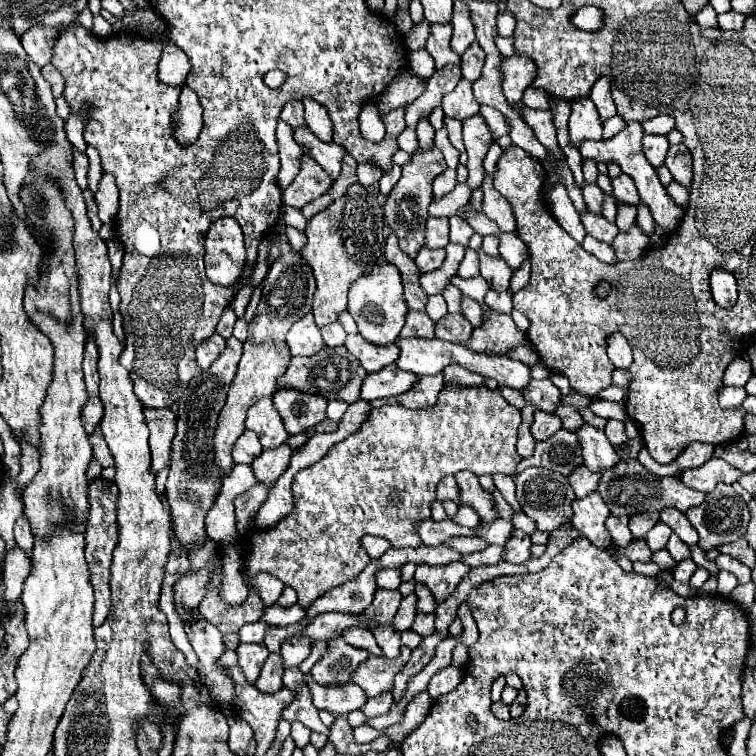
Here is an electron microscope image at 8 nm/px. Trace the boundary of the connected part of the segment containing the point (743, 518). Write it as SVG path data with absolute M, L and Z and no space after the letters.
M717 484L715 490L705 496L703 504L687 510L687 518L693 524L693 528L699 532L699 548L711 550L725 542L735 542L743 538L745 526L749 522L749 510L745 500L733 490L731 484Z

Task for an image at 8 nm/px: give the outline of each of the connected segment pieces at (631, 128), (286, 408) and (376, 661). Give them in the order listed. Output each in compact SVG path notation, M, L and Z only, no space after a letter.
M629 122L617 136L609 138L609 140L585 140L581 142L579 146L579 152L585 160L595 160L595 162L615 162L625 174L629 174L633 180L635 180L635 186L639 190L639 196L641 200L649 206L655 222L665 230L665 232L671 232L679 226L685 210L681 206L677 206L671 196L667 194L665 186L659 182L659 176L655 172L653 166L649 166L643 150L641 150L641 138L643 138L643 128L639 122Z
M277 390L273 394L273 402L289 434L301 434L325 420L325 398L301 394L297 390Z
M401 646L401 656L395 660L369 656L353 674L353 682L359 684L369 696L381 696L383 692L393 692L393 678L405 668L411 658L411 648Z

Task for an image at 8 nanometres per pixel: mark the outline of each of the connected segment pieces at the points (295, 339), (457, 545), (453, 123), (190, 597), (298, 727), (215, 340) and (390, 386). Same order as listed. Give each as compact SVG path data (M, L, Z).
M313 314L303 316L297 320L289 334L287 334L287 344L293 356L313 356L321 348L325 348L325 342L321 338L321 330L313 322Z
M473 536L473 538L453 538L447 542L447 546L453 546L461 554L475 554L475 552L485 550L489 546L489 542L485 542L479 536Z
M445 118L443 122L445 122L445 128L447 128L447 132L449 132L451 144L453 144L459 152L465 152L465 146L463 146L463 140L461 140L461 122L459 122L459 120L449 120L449 118Z
M189 572L181 576L180 579L173 584L173 594L175 594L175 608L177 614L183 622L191 620L199 610L197 604L203 598L203 586L205 582L209 582L209 572Z
M293 722L291 724L291 738L293 738L293 742L295 742L297 748L305 748L309 744L311 730L307 726L303 726L301 722Z
M215 332L215 334L213 334L211 338L207 338L201 346L197 346L197 364L199 364L203 370L207 370L207 368L217 360L217 356L219 356L223 350L225 350L225 338Z
M389 364L379 372L367 374L367 378L361 384L361 398L375 400L375 398L399 396L405 390L409 390L415 380L417 380L415 374L409 374L405 370L399 370L395 364Z

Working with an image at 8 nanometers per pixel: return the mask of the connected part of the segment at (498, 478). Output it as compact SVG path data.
M493 474L493 482L495 482L495 488L503 494L503 498L507 500L509 506L513 506L517 512L523 512L517 498L515 498L515 482L511 476L503 476L503 474Z

